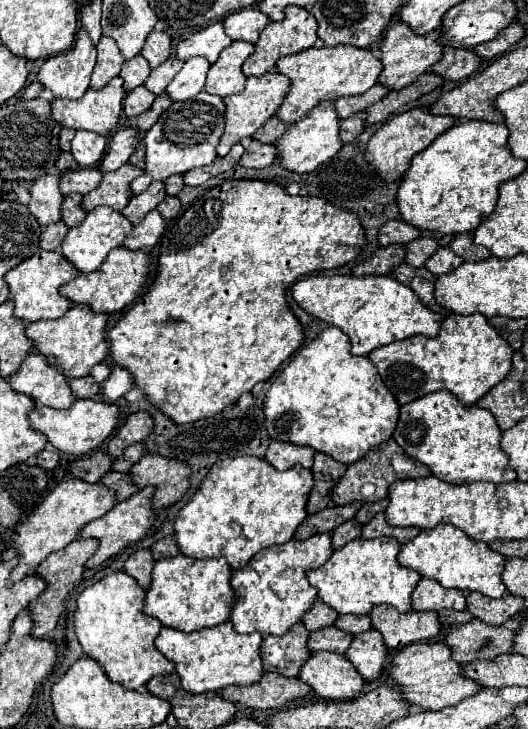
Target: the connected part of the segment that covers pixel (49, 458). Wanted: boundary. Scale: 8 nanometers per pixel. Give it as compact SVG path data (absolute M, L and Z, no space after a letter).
M43 449L37 453L37 467L51 471L59 465L59 453L55 449Z

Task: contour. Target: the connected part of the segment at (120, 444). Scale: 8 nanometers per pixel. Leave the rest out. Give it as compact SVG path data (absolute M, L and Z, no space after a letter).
M135 413L129 415L127 421L115 431L115 435L109 439L105 451L111 457L121 457L121 453L133 445L143 441L149 435L149 429L153 429L153 419L147 413Z

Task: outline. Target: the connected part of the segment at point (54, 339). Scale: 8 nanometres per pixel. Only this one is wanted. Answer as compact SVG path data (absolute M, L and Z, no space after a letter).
M71 305L69 311L59 319L35 321L25 327L25 335L33 343L33 351L47 357L49 363L69 379L89 375L89 369L93 365L105 361L109 353L105 333L107 333L107 315L89 313L87 305Z

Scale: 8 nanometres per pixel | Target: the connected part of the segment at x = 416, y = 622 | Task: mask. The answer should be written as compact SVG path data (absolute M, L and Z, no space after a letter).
M377 605L371 609L371 625L383 635L389 649L397 651L417 641L429 641L439 635L437 613L433 611L407 611L399 613L389 605Z

